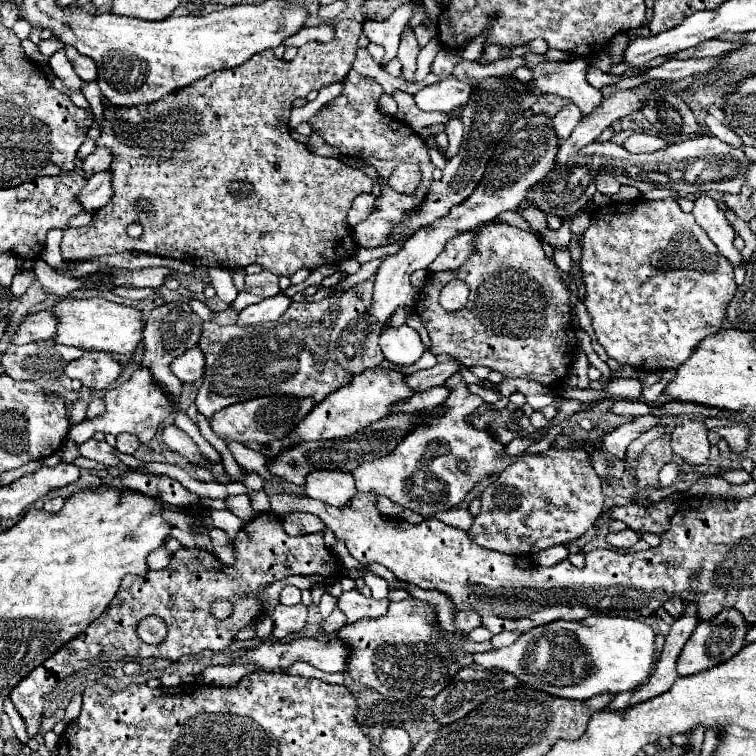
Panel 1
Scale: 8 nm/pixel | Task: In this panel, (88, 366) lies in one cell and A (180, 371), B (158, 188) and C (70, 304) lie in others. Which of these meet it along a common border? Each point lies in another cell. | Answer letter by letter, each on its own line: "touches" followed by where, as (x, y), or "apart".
A: apart
B: apart
C: touches (99, 350)

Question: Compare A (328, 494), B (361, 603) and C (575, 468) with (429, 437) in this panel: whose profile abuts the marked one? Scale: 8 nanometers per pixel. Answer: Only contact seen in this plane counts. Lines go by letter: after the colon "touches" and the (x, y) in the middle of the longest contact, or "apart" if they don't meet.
A: touches (354, 481)
B: apart
C: touches (510, 463)

